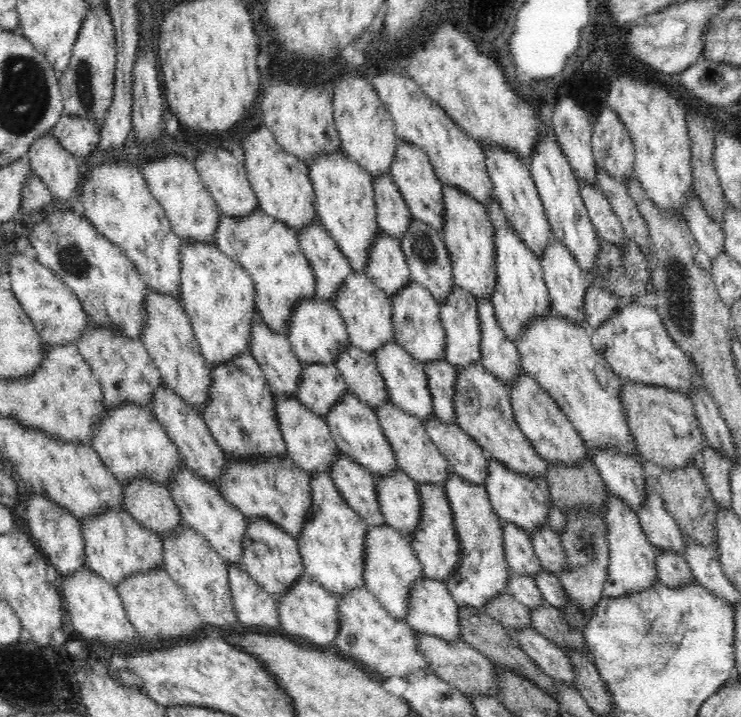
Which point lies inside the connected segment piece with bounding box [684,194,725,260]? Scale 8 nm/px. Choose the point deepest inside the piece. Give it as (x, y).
(708, 235)

